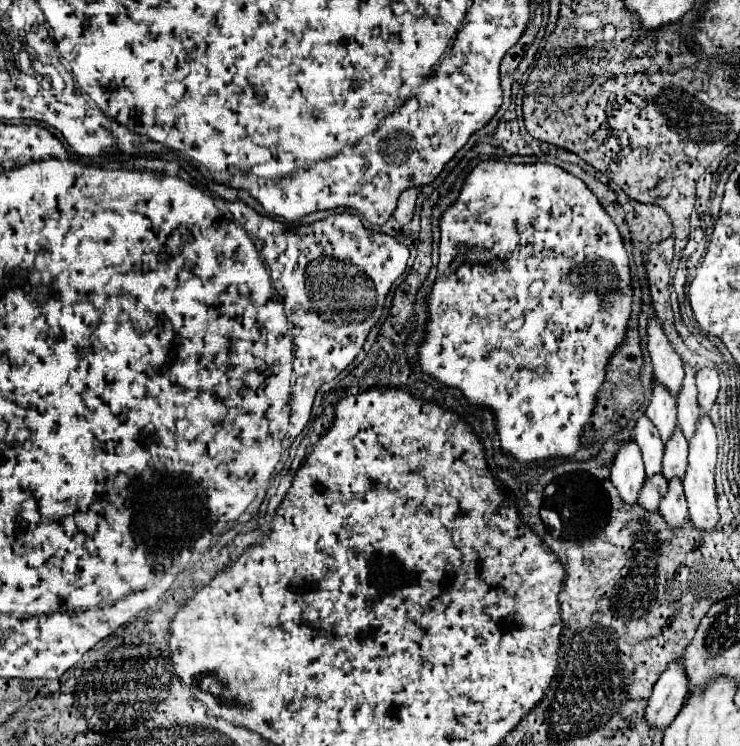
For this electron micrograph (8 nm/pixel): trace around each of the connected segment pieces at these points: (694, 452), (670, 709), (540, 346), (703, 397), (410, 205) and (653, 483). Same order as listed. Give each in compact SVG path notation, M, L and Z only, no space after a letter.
M702 413L696 421L696 435L688 441L688 471L682 479L690 519L694 525L702 531L710 531L718 523L718 511L716 511L716 485L714 485L714 469L716 469L716 431L710 421L708 413Z
M676 659L668 663L666 671L654 685L646 711L648 725L666 729L672 723L672 719L680 713L686 697L688 697L688 675L684 675L684 665L680 663L680 659Z
M480 161L478 167L472 169L472 173L466 177L458 201L452 207L448 207L442 215L440 239L440 269L438 281L434 283L432 293L428 297L430 323L426 341L420 347L420 367L424 369L424 373L436 377L440 383L448 387L458 387L470 403L490 407L496 417L496 429L502 441L502 451L512 455L514 459L534 461L554 455L574 455L582 447L582 429L586 427L592 415L598 389L604 383L608 359L626 335L626 325L632 311L628 253L624 249L618 227L584 181L552 163L518 165L508 161Z
M702 367L696 373L696 385L698 385L698 403L702 411L710 411L716 403L716 395L720 389L718 371L714 367Z
M406 189L400 199L398 199L398 207L394 211L394 219L400 223L400 225L406 225L410 223L412 215L414 215L414 209L416 209L416 199L418 199L418 189Z
M654 475L652 479L644 479L644 487L638 499L640 505L648 507L648 511L656 511L660 495L664 495L666 489L668 489L668 481L664 479L664 475Z

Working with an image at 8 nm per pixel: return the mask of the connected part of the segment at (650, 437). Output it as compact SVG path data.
M642 413L636 421L634 427L634 441L640 445L644 465L646 465L646 475L654 475L662 471L662 453L664 453L664 443L660 439L660 433L656 431L654 423Z

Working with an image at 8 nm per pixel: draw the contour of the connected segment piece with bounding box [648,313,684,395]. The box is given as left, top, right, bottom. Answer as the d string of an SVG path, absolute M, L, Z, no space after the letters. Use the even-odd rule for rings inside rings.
M656 313L648 317L648 351L654 365L654 379L666 385L672 395L678 395L684 379L684 363L670 345L662 329L662 321L656 317Z

